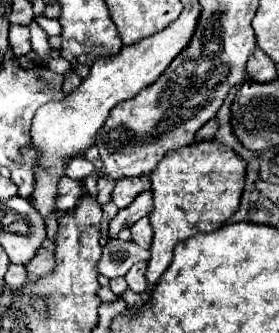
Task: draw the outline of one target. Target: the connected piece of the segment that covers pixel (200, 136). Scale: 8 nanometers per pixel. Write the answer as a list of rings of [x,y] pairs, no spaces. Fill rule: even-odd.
[[[209,120],[207,124],[203,124],[203,128],[199,128],[199,132],[195,136],[195,142],[199,142],[199,140],[211,140],[215,136],[215,130],[217,130],[217,122]]]

